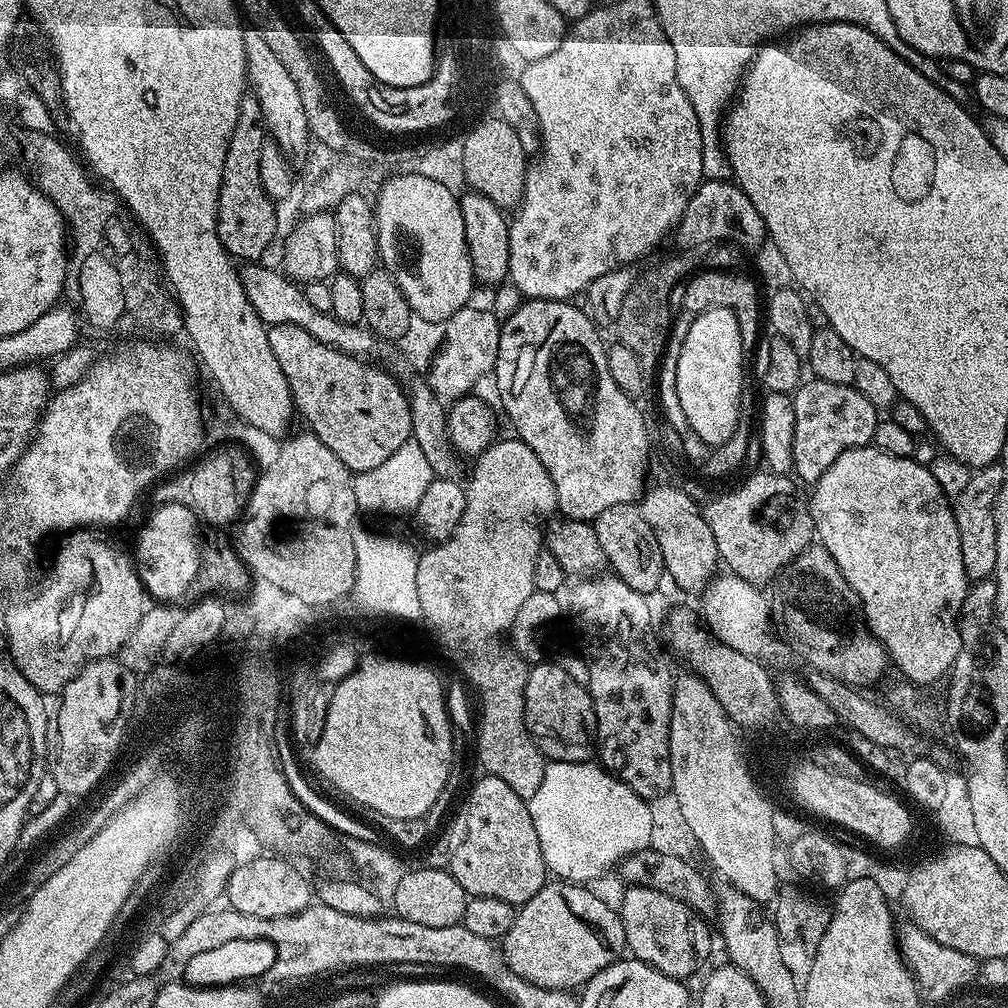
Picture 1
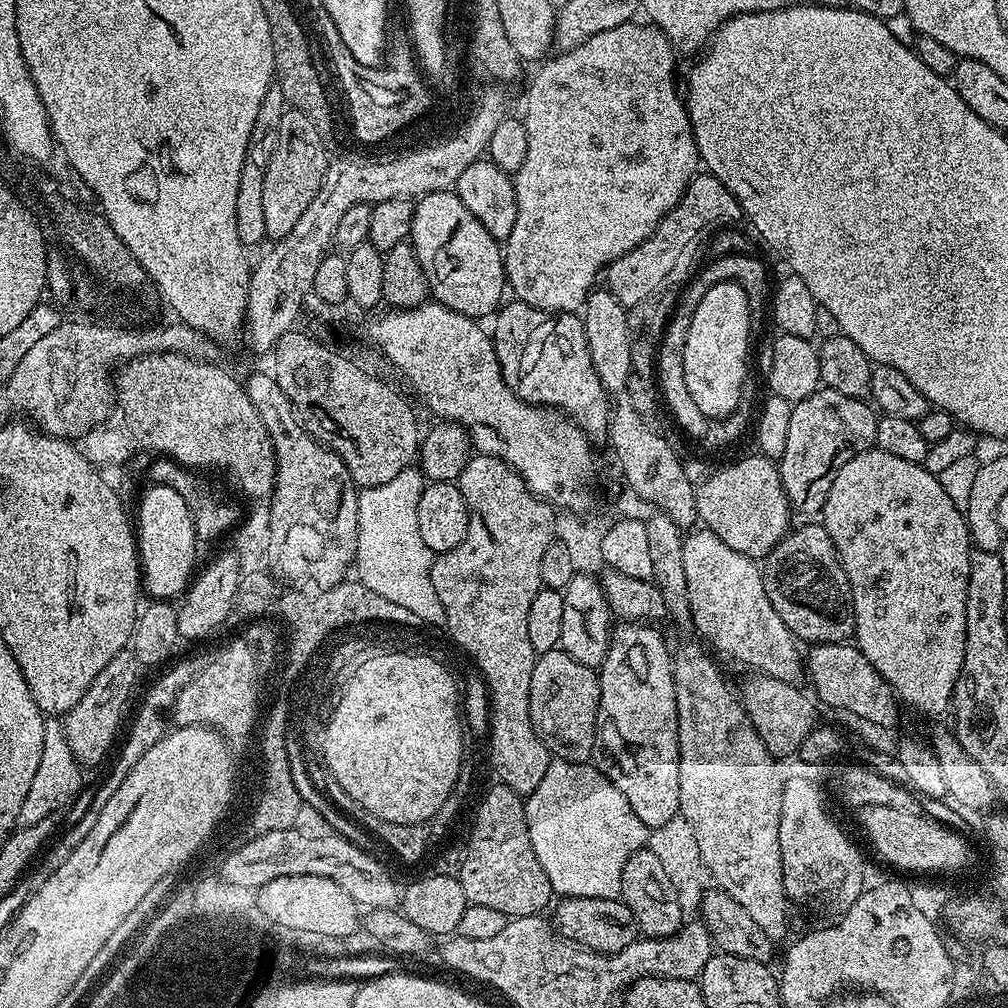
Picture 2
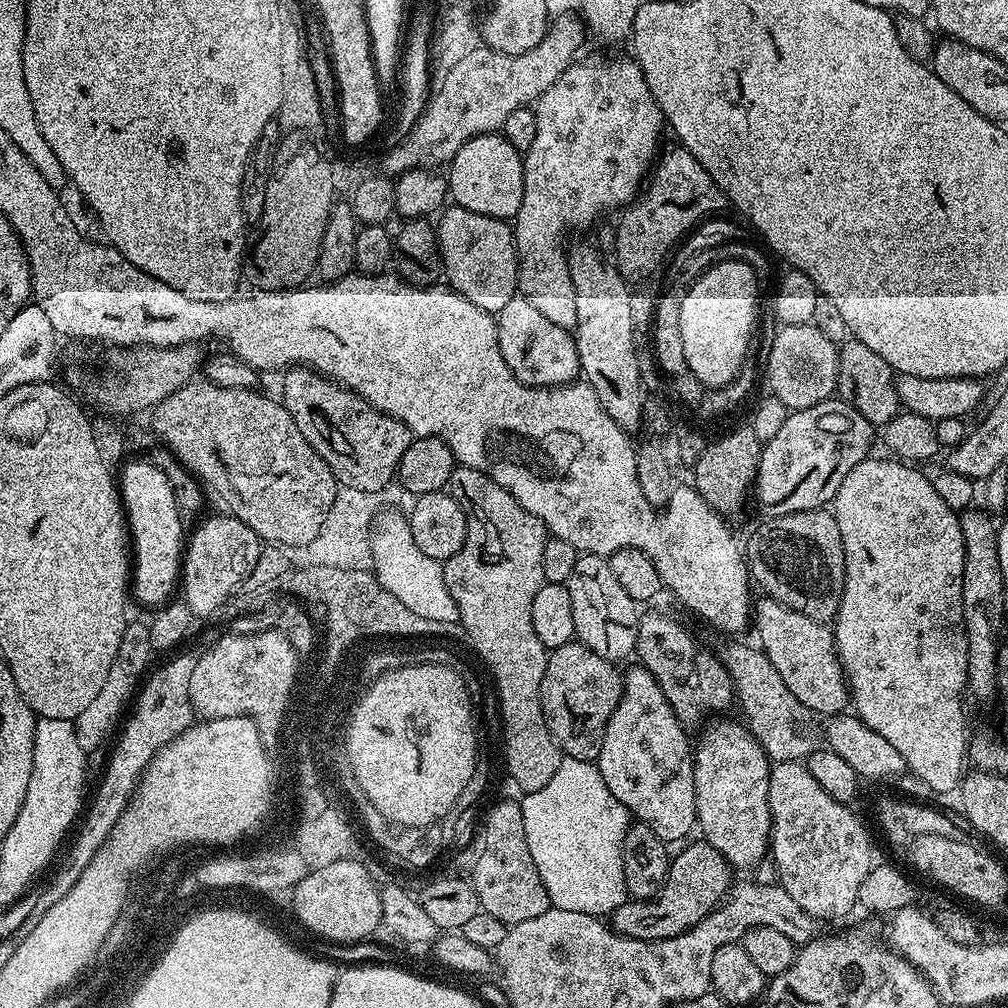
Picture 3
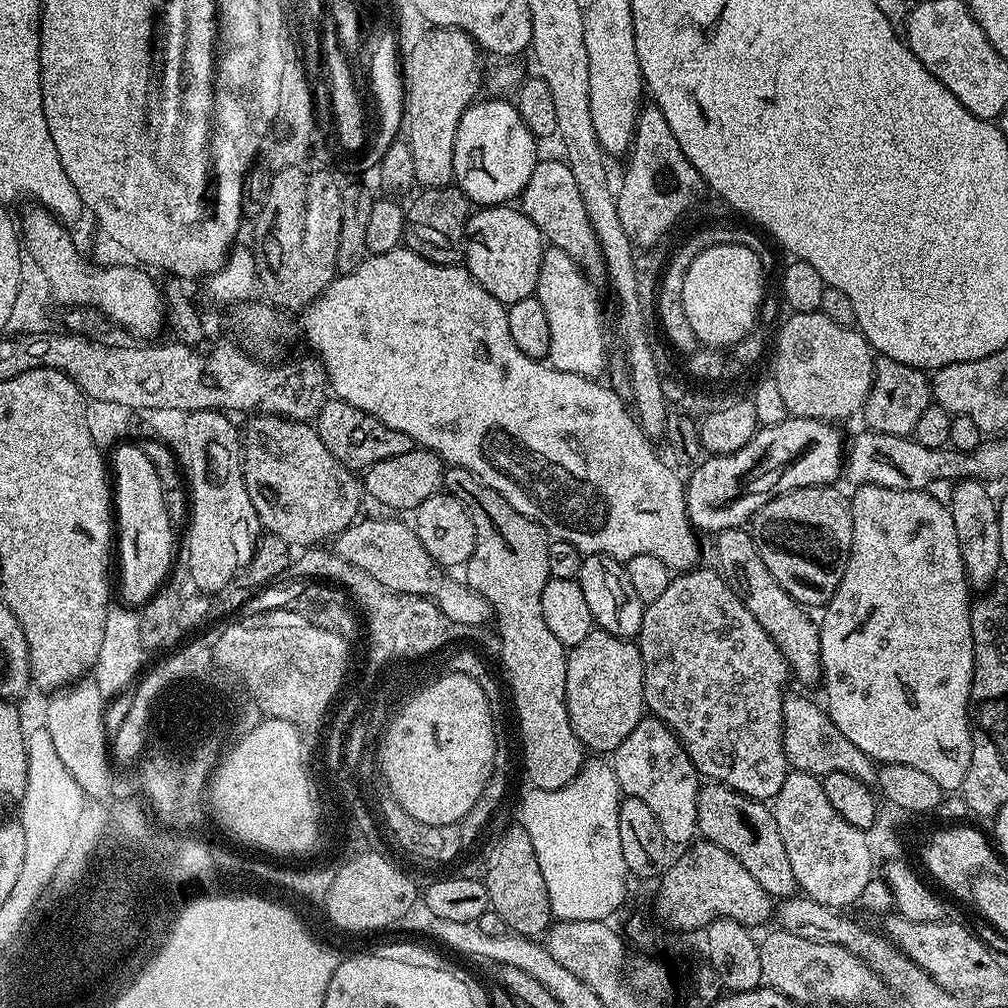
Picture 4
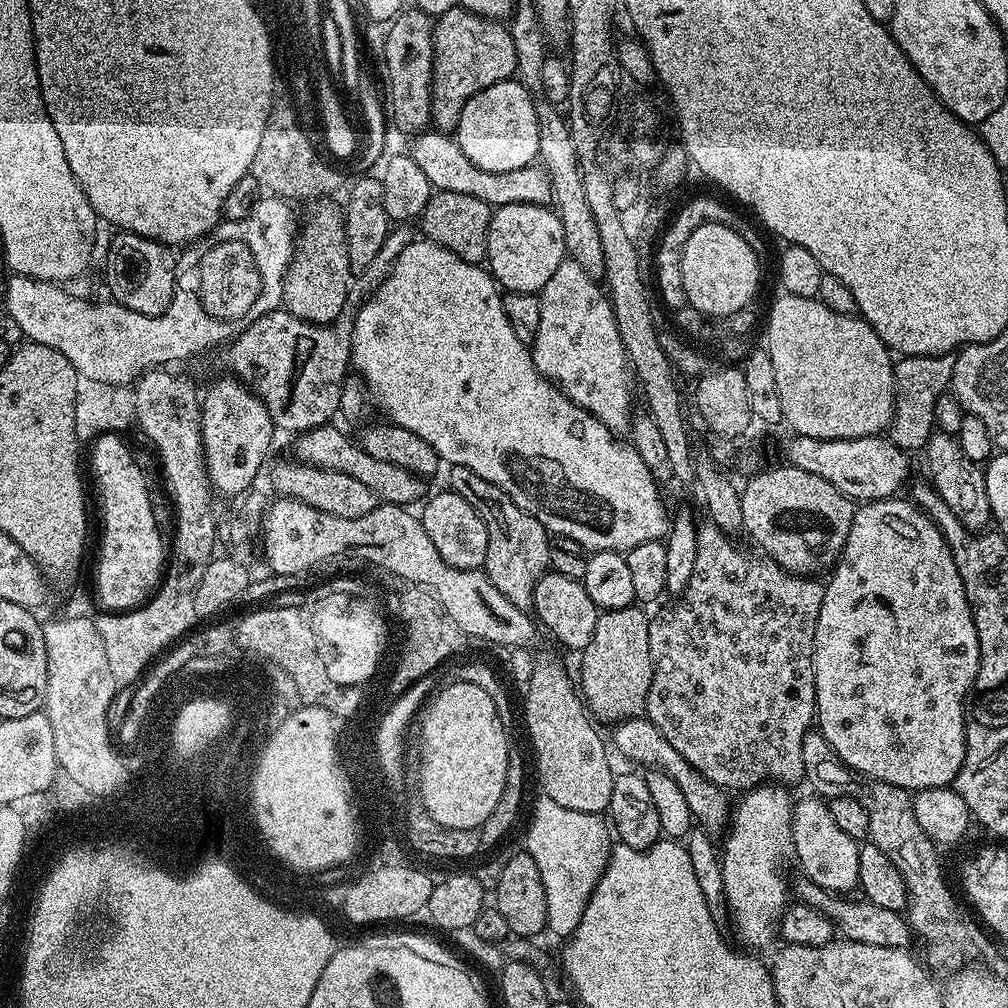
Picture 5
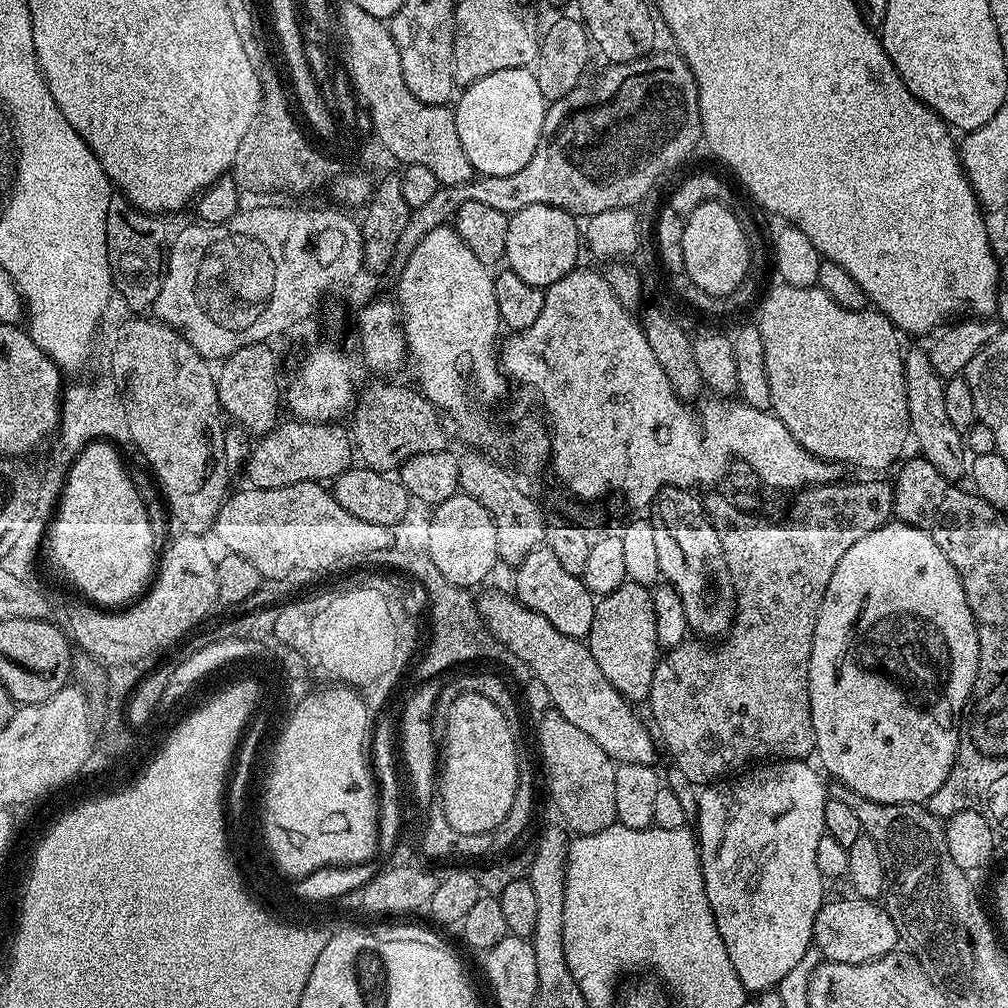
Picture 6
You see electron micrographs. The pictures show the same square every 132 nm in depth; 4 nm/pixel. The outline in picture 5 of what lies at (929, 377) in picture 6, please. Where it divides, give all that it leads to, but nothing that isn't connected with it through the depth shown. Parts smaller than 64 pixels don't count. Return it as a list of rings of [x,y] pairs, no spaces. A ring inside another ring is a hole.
[[[939,430],[933,431],[932,437],[926,445],[928,452],[928,472],[930,483],[936,489],[936,493],[954,510],[958,522],[966,526],[971,532],[985,531],[993,523],[990,510],[990,498],[986,494],[986,478],[984,468],[981,465],[970,462],[966,454],[962,454],[960,443],[955,436],[948,436]]]

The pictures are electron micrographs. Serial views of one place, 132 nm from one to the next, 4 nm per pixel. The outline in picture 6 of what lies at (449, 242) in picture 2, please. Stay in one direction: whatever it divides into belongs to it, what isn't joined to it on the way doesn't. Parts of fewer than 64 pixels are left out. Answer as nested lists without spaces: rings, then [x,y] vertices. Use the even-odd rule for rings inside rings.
[[[539,204],[526,206],[526,210],[511,213],[508,229],[504,235],[504,259],[507,271],[518,274],[522,282],[547,289],[558,278],[570,274],[577,267],[582,252],[582,228],[571,212]]]

